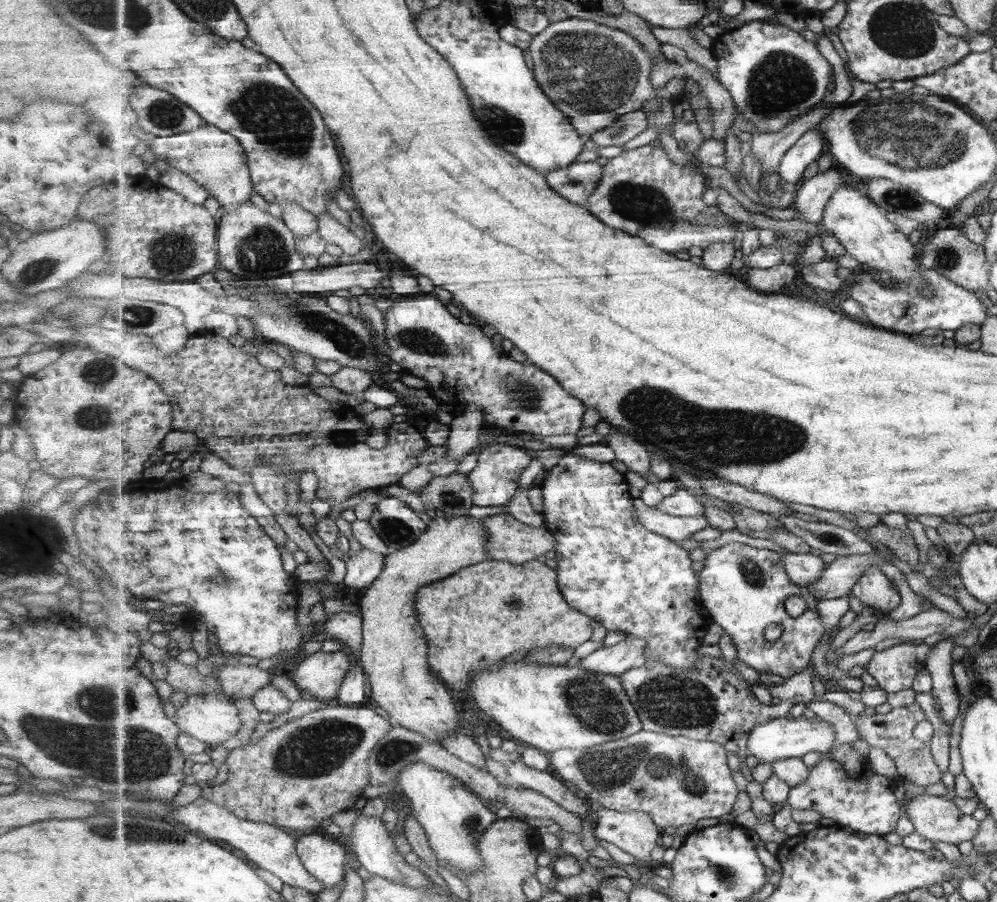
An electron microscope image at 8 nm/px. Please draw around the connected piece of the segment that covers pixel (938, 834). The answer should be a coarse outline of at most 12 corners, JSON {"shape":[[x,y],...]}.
{"shape":[[924,792],[906,805],[921,836],[957,845],[980,821],[953,799]]}

